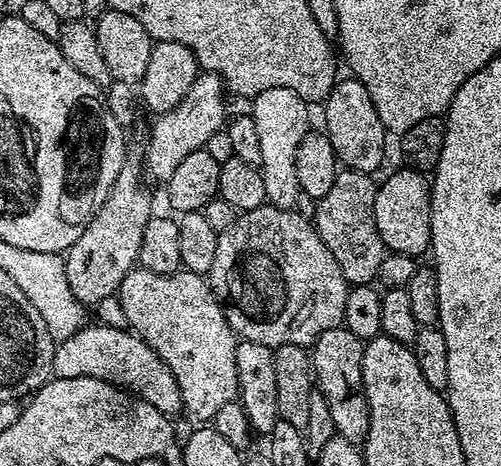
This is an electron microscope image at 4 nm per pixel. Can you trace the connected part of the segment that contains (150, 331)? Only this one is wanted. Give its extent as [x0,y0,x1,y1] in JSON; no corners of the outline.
[116,267,239,423]

